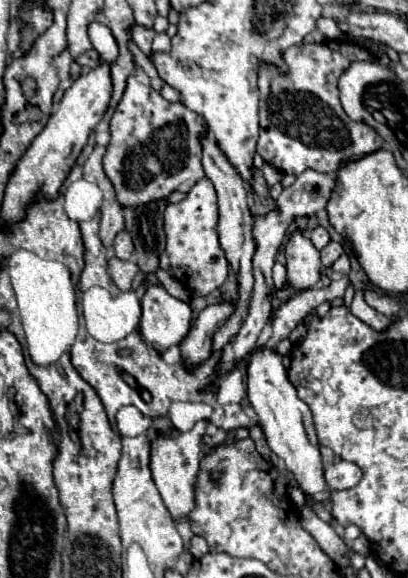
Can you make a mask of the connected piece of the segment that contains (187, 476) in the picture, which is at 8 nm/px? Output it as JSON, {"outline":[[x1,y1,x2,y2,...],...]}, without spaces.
{"outline":[[199,420,189,432,185,434,179,432,177,438,159,436,153,442,153,450,151,450,153,480,175,522,187,520,189,512,195,508,195,480,199,474,199,446,201,446,201,436,207,430,207,424,209,424,207,420]]}

